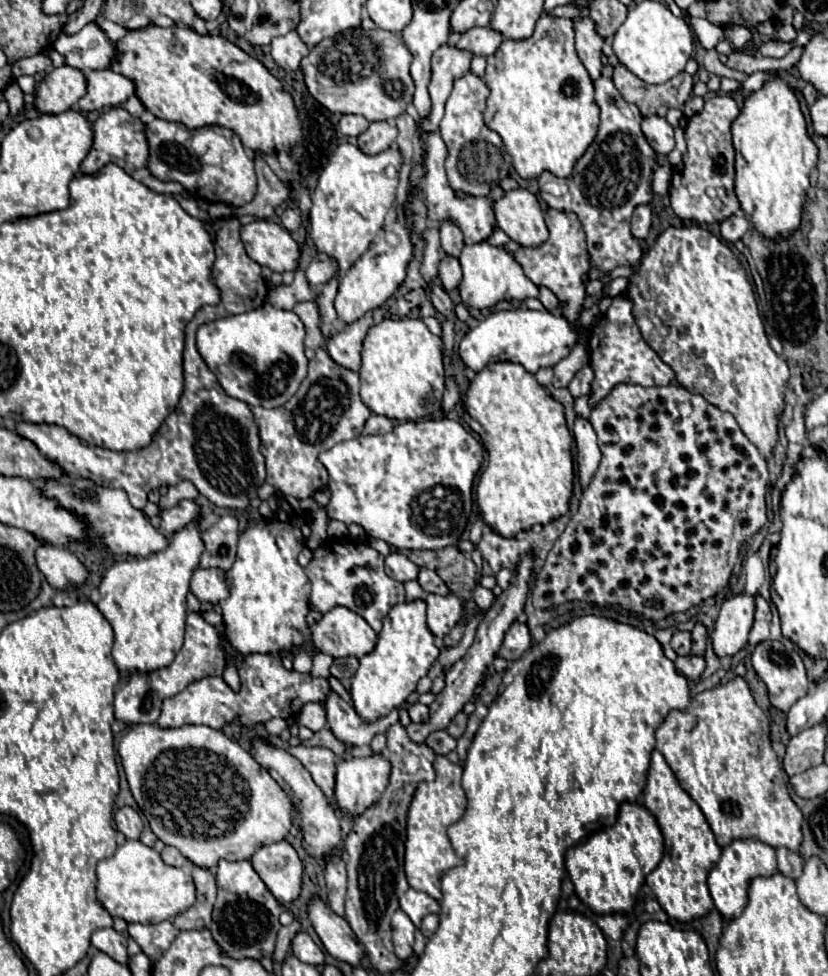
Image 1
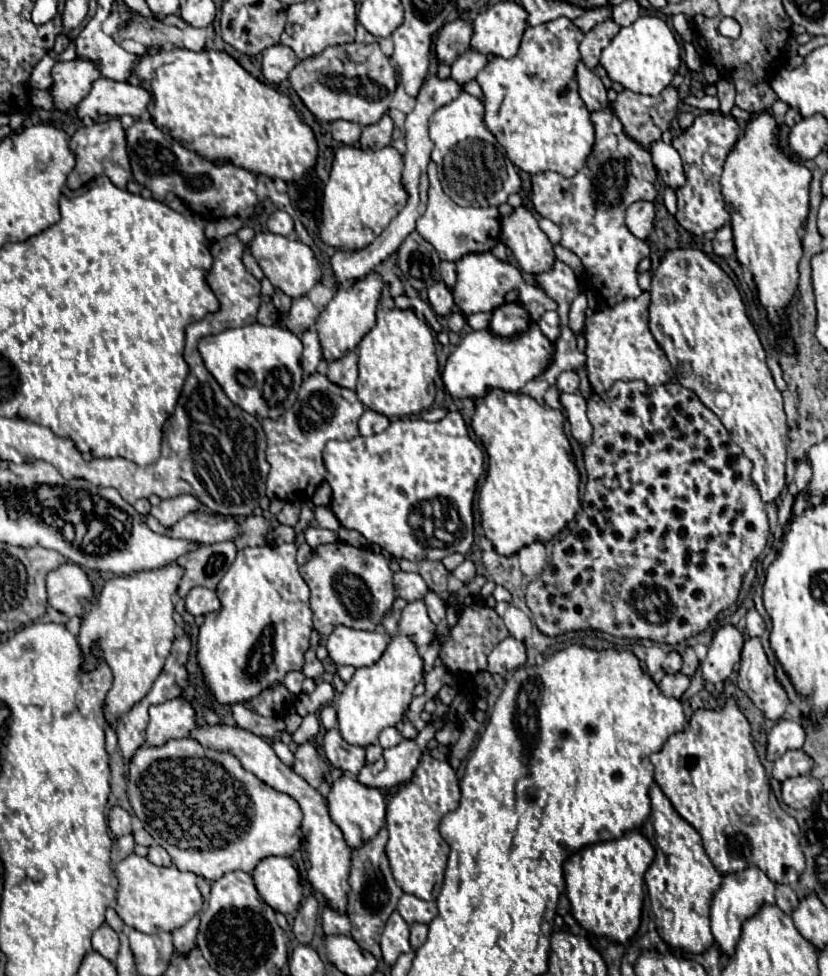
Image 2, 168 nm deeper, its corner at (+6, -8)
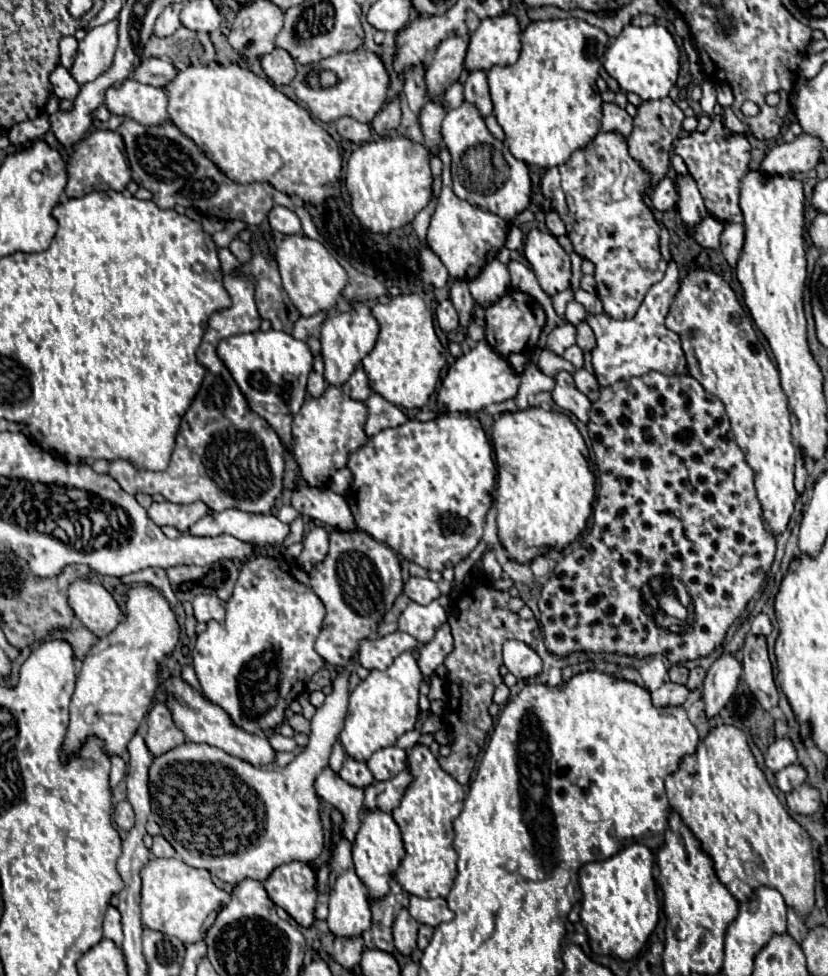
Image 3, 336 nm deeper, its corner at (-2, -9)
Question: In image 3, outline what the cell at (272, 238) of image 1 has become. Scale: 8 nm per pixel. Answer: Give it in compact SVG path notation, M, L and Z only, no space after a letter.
M283 236L275 242L275 258L279 264L283 288L303 316L335 310L337 298L347 286L347 272L321 242L307 236Z

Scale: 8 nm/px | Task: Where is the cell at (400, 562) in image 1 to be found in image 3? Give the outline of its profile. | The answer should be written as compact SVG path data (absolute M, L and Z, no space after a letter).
M409 578L403 592L417 604L429 604L431 600L441 596L439 586L429 578Z

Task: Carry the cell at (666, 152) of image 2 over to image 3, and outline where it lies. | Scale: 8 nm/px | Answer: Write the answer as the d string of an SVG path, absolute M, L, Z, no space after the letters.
M677 176L677 186L679 186L679 196L681 196L681 200L677 204L679 216L689 230L695 230L695 226L707 216L703 198L691 176Z

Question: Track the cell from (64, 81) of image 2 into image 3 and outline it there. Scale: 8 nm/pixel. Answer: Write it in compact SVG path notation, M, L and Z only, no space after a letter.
M111 20L103 26L91 28L85 40L79 42L75 64L69 70L79 84L87 84L95 80L111 66L119 40L117 32L119 32L119 22Z

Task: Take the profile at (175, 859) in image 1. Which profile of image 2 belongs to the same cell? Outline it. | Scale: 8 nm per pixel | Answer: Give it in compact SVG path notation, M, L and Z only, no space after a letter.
M151 845L147 859L149 859L153 865L159 865L159 867L171 867L171 865L173 865L169 853L167 853L161 845Z

